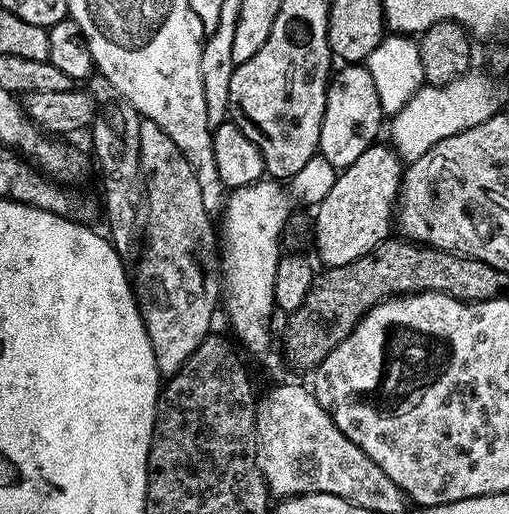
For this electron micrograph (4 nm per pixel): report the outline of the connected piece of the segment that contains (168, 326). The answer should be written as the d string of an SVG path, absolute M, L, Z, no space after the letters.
M143 118L141 124L141 156L139 157L139 167L145 179L145 241L141 246L141 253L138 255L139 267L133 270L133 289L135 291L135 301L139 303L139 314L143 318L145 328L149 332L149 340L153 344L153 352L157 360L157 368L160 375L170 376L176 374L185 364L185 360L189 360L189 356L193 356L193 352L197 352L197 348L206 340L208 334L212 333L211 317L215 314L215 301L221 298L221 278L214 274L215 270L215 242L217 246L217 230L211 227L213 222L212 215L205 212L205 204L201 200L201 188L197 185L197 176L193 176L193 168L189 168L189 160L185 160L185 156L181 152L181 148L177 148L177 144L173 144L173 140L169 140L169 136L165 136L165 132L161 132L161 128L157 128L157 124L153 124L153 120Z

